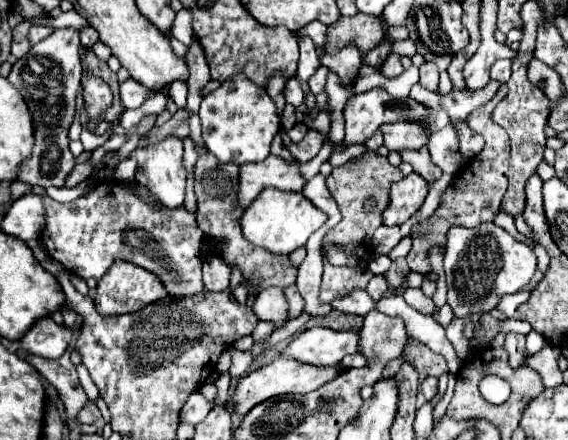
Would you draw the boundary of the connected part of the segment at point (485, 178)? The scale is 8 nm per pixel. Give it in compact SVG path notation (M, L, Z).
M501 85L499 91L495 93L495 97L491 101L487 101L485 105L481 105L479 109L475 109L469 117L467 117L467 125L471 129L475 129L477 133L481 133L485 137L485 147L479 155L475 155L475 159L469 161L467 169L463 169L463 173L459 175L461 183L449 185L449 189L445 191L445 195L441 197L441 205L435 211L435 219L441 221L449 221L451 225L459 223L459 225L467 225L467 227L475 227L479 223L485 221L493 221L493 215L497 213L497 209L501 207L501 199L507 191L507 169L509 169L509 137L507 131L499 125L495 125L491 121L491 111L495 109L495 105L507 95L507 87Z

